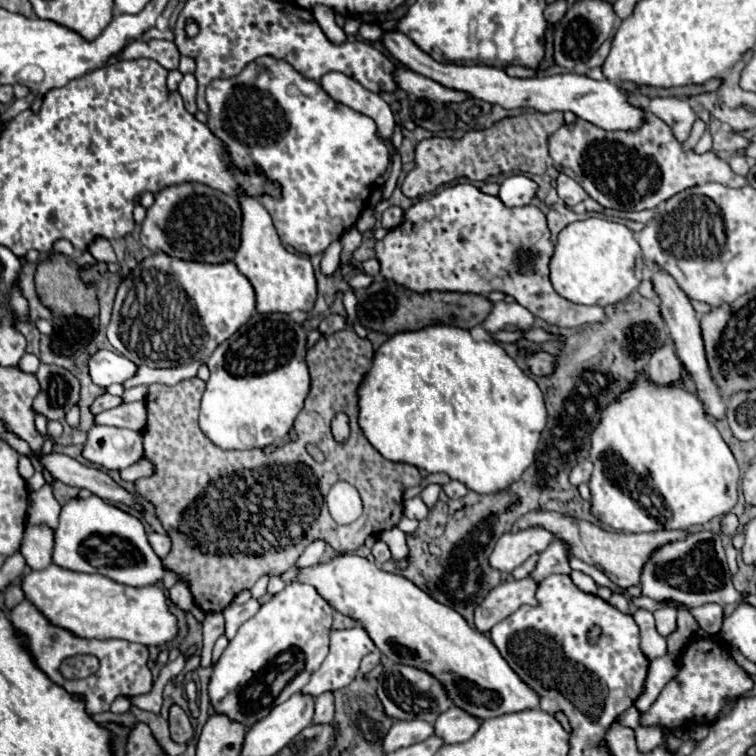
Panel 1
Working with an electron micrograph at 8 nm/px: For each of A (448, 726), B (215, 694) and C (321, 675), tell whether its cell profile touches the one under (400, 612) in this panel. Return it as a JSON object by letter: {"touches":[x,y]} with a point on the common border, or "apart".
{"A":{"touches":[468,712]},"B":{"touches":[317,592]},"C":{"touches":[369,636]}}

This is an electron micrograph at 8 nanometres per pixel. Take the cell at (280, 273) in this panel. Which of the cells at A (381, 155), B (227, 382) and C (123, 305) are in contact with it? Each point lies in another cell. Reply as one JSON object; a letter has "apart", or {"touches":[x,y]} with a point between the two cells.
{"A":{"touches":[272,222]},"B":{"touches":[273,312]},"C":{"touches":[248,281]}}

